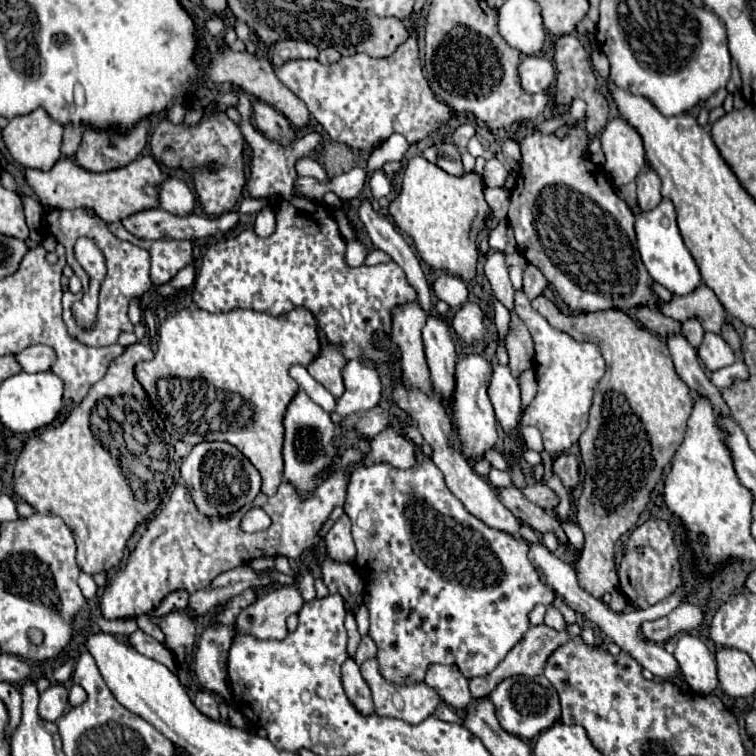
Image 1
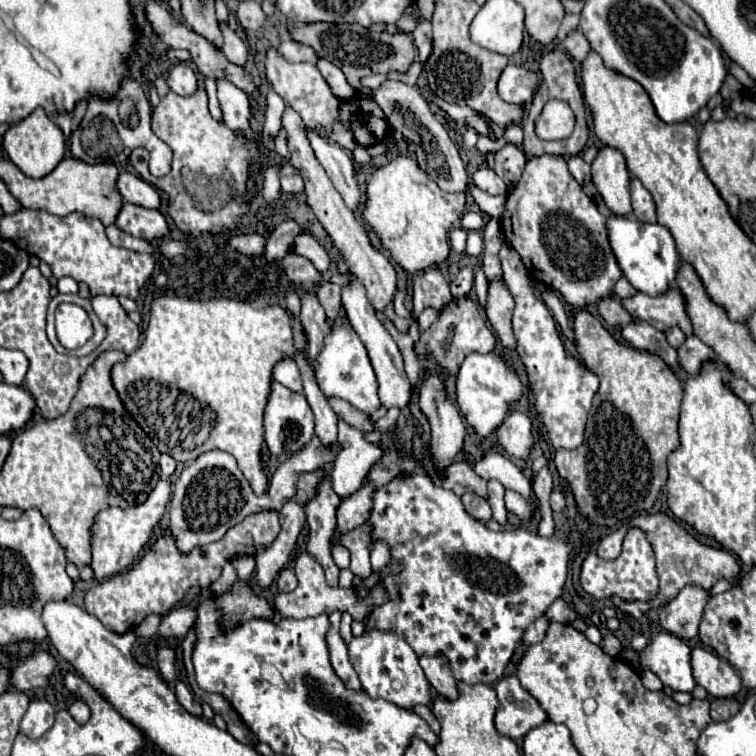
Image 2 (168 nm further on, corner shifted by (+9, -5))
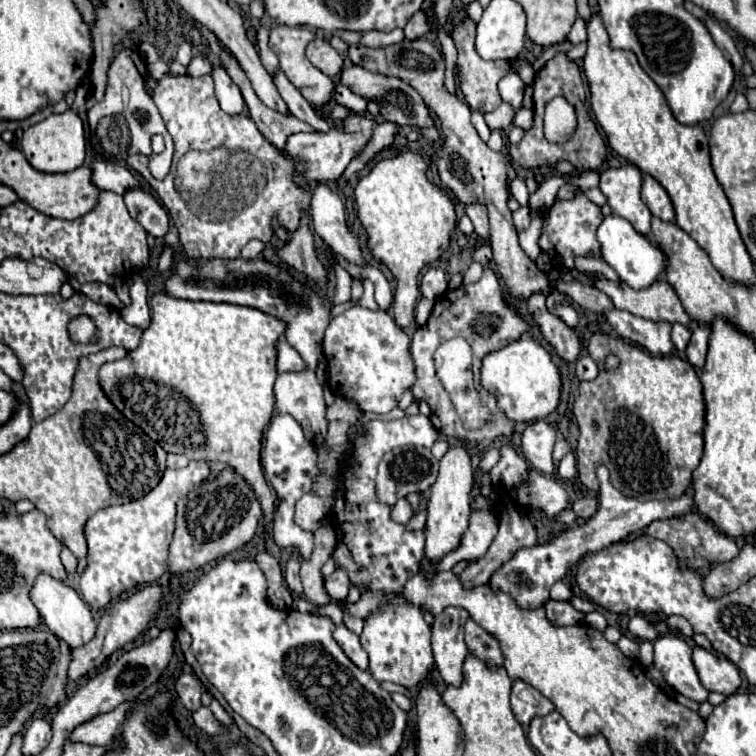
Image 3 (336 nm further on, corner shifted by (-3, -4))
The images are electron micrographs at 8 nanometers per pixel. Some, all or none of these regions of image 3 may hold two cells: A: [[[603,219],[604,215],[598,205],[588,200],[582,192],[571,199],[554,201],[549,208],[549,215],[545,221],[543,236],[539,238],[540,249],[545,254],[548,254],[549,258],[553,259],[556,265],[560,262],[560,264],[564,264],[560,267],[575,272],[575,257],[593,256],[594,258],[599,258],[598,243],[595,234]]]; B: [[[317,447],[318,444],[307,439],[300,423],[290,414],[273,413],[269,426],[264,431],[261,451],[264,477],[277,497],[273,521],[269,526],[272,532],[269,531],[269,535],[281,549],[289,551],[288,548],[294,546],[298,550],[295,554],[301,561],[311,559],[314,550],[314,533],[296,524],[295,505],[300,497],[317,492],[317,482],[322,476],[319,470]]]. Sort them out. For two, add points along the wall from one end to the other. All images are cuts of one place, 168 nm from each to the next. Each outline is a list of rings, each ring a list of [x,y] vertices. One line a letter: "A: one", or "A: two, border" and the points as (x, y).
A: one
B: one

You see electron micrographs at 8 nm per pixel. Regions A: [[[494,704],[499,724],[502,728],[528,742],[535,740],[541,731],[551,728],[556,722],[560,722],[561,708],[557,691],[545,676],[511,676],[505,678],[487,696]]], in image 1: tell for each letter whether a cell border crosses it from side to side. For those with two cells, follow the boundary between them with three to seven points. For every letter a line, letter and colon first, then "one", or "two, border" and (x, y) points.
A: one

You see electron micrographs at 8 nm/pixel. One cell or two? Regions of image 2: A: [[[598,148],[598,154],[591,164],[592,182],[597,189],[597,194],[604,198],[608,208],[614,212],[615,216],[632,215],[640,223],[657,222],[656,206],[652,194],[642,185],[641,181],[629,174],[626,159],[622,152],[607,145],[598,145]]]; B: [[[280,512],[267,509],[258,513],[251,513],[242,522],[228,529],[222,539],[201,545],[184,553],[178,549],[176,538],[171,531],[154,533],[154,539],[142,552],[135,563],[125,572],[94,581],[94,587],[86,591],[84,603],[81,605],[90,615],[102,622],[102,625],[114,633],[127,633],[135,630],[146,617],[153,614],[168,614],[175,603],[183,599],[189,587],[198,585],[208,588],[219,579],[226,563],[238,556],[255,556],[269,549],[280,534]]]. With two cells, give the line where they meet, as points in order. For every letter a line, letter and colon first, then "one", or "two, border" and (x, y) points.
A: two, border (632, 177), (628, 187), (632, 214)
B: one

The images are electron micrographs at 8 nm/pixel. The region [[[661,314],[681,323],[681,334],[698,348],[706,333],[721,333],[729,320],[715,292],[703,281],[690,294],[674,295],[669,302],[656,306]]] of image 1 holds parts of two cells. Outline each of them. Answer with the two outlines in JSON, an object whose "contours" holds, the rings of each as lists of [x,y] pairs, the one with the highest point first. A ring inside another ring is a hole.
{"contours":[[[[703,281],[690,294],[674,295],[669,302],[660,302],[656,308],[679,323],[696,319],[705,333],[721,333],[721,328],[729,320],[715,292]]],[[[688,319],[681,323],[681,334],[693,348],[697,349],[706,333],[696,319]]]]}

